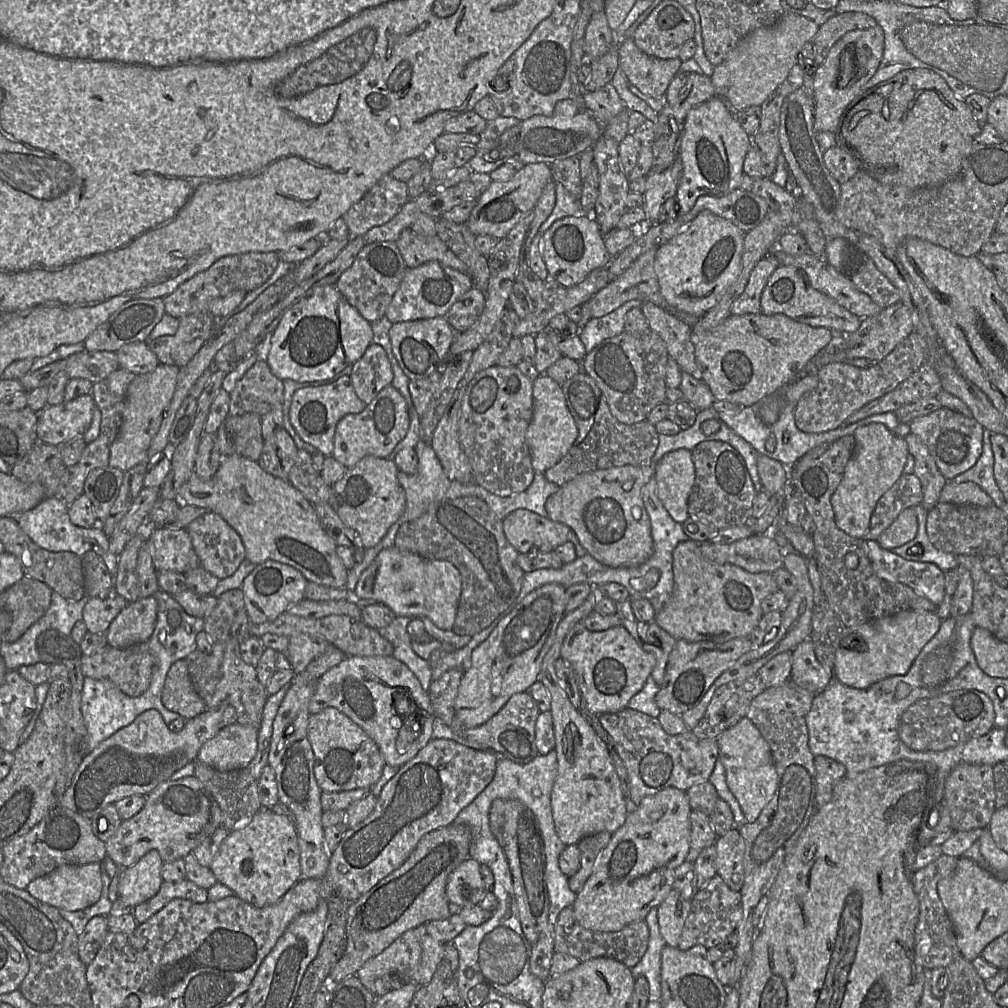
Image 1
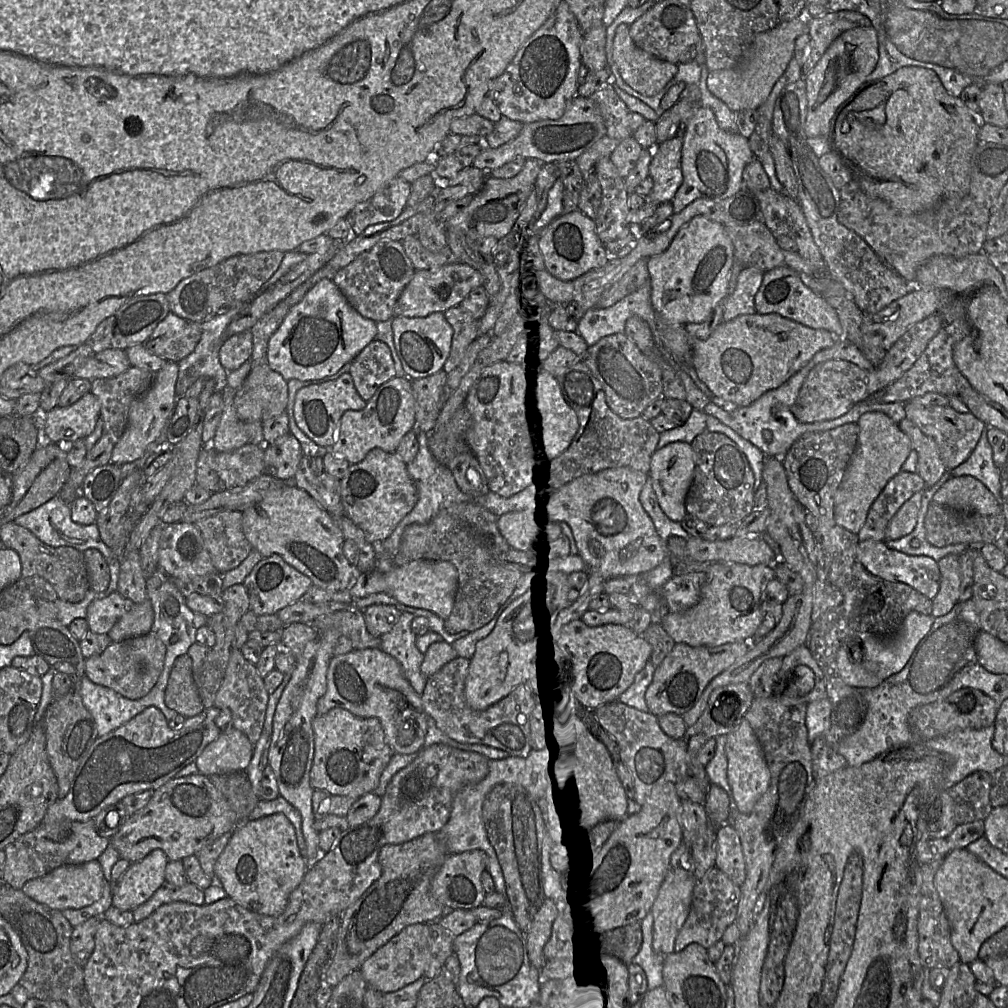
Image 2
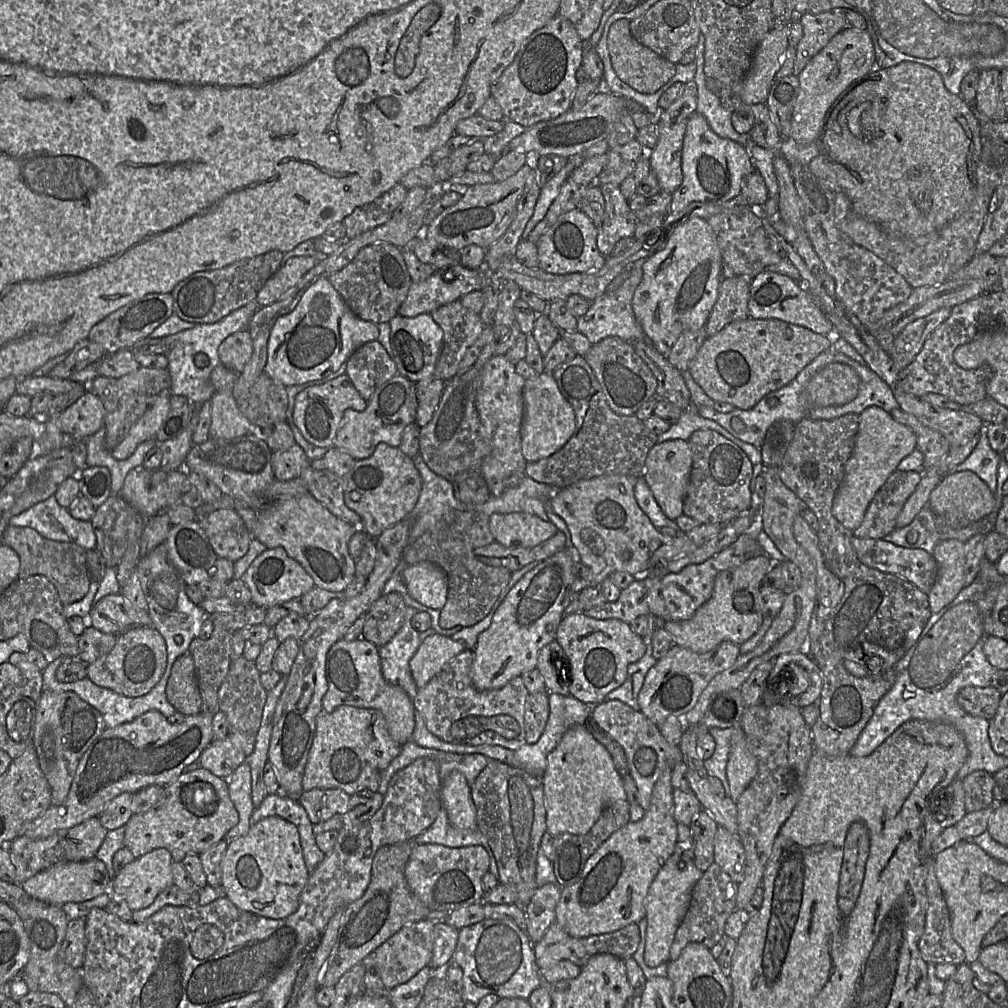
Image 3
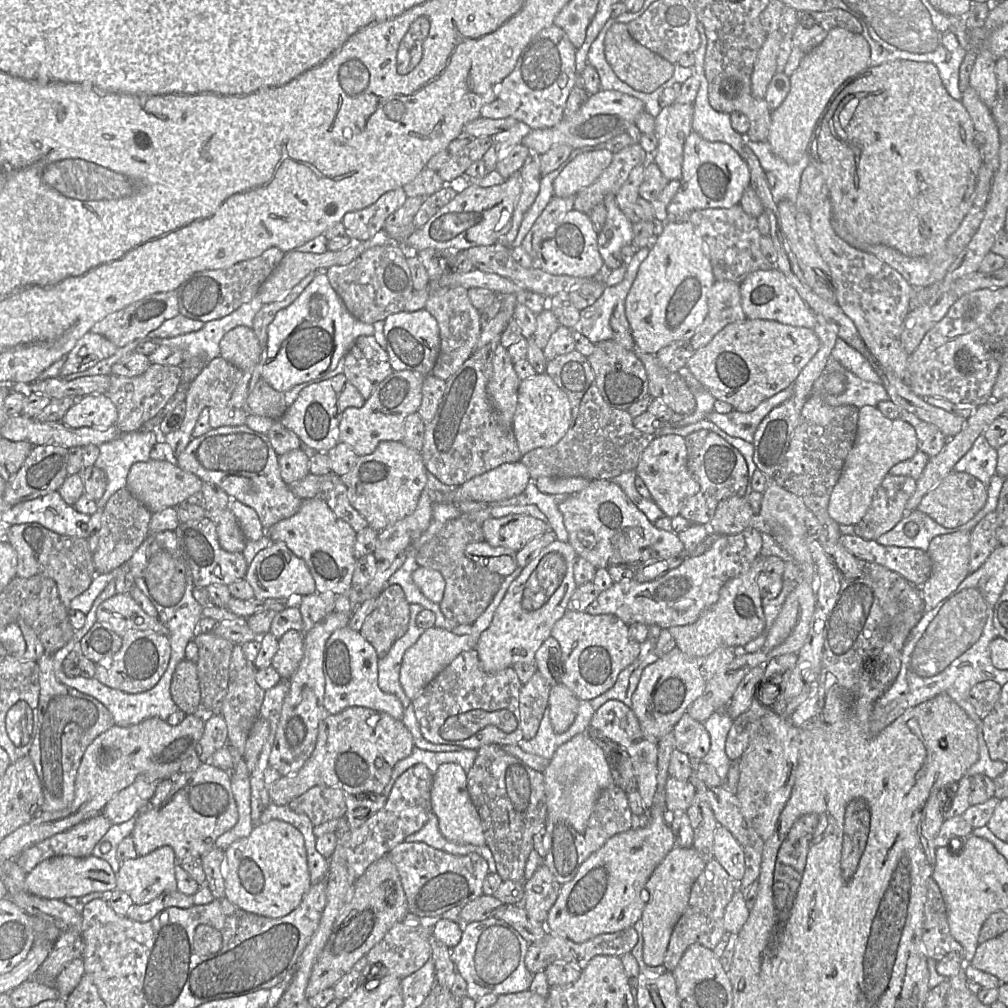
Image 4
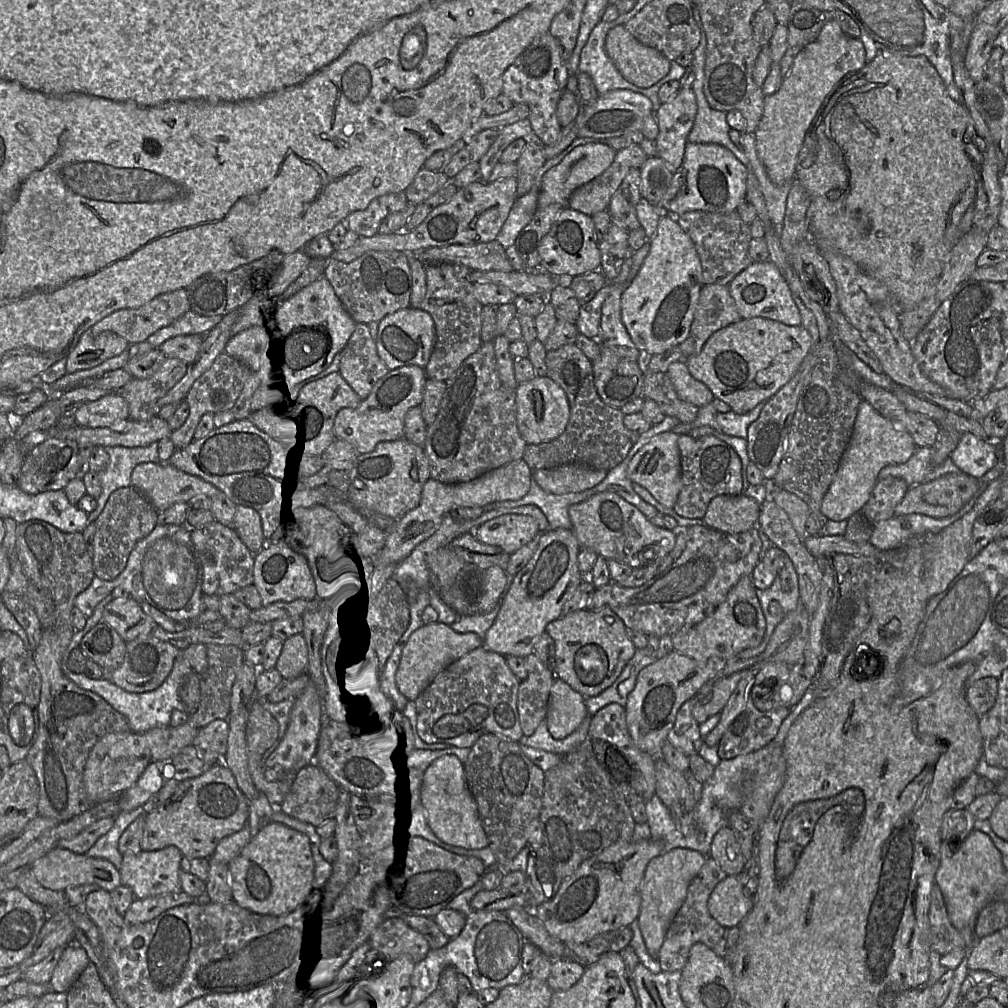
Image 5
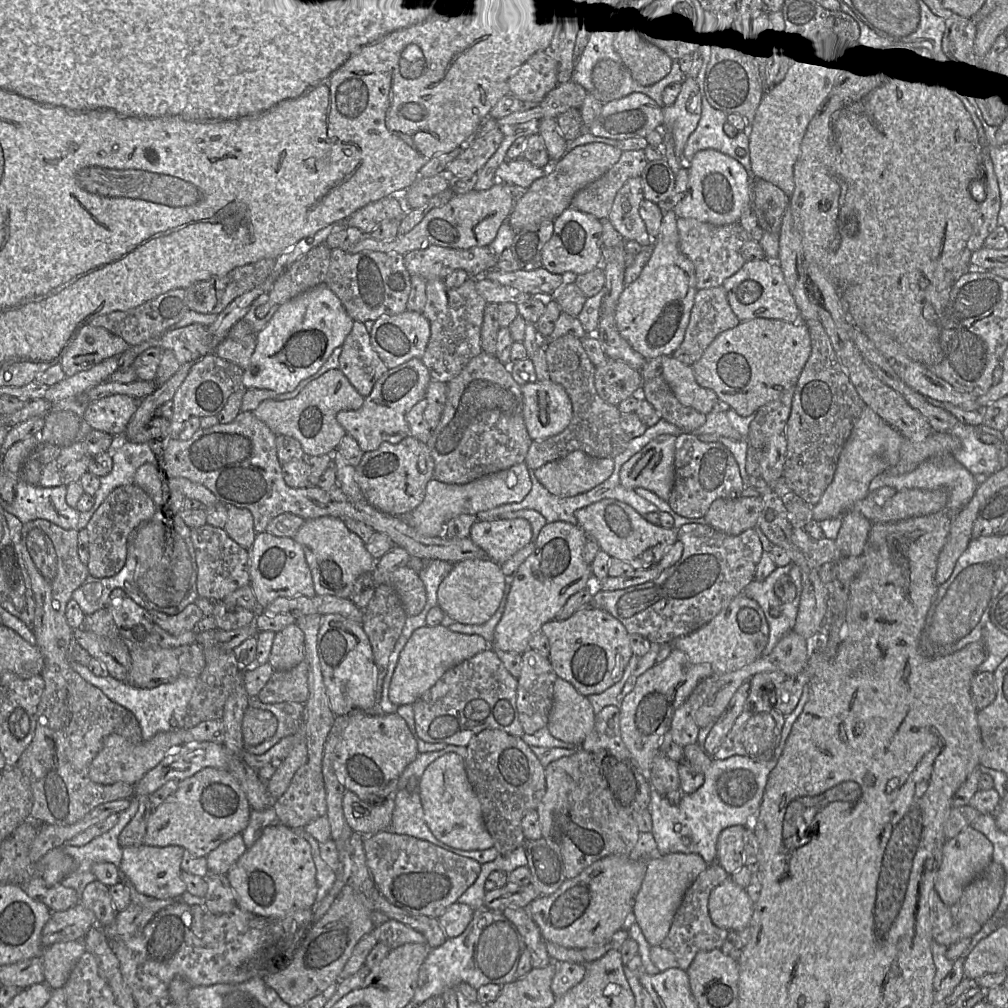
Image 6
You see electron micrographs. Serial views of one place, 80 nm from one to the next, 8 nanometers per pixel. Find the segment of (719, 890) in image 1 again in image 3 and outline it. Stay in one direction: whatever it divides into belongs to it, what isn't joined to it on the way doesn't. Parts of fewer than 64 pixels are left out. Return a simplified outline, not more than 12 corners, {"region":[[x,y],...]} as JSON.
{"region":[[716,863],[696,883],[670,948],[711,948],[736,910],[738,884]]}

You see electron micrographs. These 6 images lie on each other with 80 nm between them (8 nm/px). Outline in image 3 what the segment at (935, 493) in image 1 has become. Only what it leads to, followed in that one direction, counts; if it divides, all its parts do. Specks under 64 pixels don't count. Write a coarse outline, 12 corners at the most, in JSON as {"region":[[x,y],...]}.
{"region":[[900,407],[889,412],[916,435],[924,469],[939,464],[950,444]]}

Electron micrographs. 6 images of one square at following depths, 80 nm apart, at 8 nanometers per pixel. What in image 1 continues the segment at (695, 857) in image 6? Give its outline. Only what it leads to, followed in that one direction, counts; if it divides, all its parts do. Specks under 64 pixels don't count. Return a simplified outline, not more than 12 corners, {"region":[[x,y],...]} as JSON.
{"region":[[672,889],[657,907],[666,945],[678,946],[691,902]]}

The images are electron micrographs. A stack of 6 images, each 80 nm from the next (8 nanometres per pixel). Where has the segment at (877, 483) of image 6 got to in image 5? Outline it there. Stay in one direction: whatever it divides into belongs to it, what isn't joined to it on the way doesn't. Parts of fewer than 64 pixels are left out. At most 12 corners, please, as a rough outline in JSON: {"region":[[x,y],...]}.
{"region":[[932,447],[916,448],[903,464],[884,467],[878,480],[909,487],[959,470],[949,457],[932,463]]}

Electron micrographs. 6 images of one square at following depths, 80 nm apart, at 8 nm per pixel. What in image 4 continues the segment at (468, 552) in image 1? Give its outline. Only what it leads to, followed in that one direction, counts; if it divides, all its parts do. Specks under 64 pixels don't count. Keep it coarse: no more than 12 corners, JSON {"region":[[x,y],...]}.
{"region":[[448,521],[418,551],[445,580],[439,606],[473,623],[503,578],[469,559],[482,524]]}

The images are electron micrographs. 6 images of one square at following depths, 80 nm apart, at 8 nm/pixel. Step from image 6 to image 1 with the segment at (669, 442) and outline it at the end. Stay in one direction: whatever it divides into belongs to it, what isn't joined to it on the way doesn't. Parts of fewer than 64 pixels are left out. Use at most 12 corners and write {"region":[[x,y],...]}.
{"region":[[691,451],[654,466],[656,494],[670,517],[688,519],[695,481]]}

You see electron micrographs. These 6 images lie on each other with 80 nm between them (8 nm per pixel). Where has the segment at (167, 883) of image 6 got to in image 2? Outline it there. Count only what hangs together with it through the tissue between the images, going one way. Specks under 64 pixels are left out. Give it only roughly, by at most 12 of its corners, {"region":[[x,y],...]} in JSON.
{"region":[[155,849],[132,863],[112,905],[133,911],[166,881],[168,861]]}

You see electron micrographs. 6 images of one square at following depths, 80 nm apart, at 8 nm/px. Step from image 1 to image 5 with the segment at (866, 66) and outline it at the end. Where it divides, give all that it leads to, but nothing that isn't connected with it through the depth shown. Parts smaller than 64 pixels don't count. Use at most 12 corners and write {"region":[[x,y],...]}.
{"region":[[831,20],[764,97],[755,147],[793,183],[804,136],[862,41]]}

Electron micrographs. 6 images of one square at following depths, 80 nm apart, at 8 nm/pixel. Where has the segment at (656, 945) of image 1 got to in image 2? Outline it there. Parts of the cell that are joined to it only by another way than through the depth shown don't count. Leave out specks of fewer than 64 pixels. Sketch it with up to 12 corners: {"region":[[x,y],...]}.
{"region":[[653,915],[641,921],[643,942],[633,963],[648,990],[663,986],[664,957],[652,947]]}

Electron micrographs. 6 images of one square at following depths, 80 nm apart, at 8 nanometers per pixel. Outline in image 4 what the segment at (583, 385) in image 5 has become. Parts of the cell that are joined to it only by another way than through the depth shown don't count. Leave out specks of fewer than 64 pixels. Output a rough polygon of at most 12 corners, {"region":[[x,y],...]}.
{"region":[[588,358],[547,361],[573,423],[522,455],[541,476],[611,480],[655,438],[606,403]]}

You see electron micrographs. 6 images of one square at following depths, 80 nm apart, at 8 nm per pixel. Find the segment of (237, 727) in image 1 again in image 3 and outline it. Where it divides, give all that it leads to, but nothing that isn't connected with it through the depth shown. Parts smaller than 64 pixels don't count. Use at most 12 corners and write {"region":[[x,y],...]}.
{"region":[[228,735],[199,757],[202,768],[227,780],[248,757]]}

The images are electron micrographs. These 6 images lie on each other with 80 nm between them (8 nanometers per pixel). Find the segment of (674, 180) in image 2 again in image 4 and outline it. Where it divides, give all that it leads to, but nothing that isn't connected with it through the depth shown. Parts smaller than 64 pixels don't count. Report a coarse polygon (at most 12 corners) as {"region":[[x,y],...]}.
{"region":[[693,104],[663,107],[649,154],[669,180],[682,179]]}

